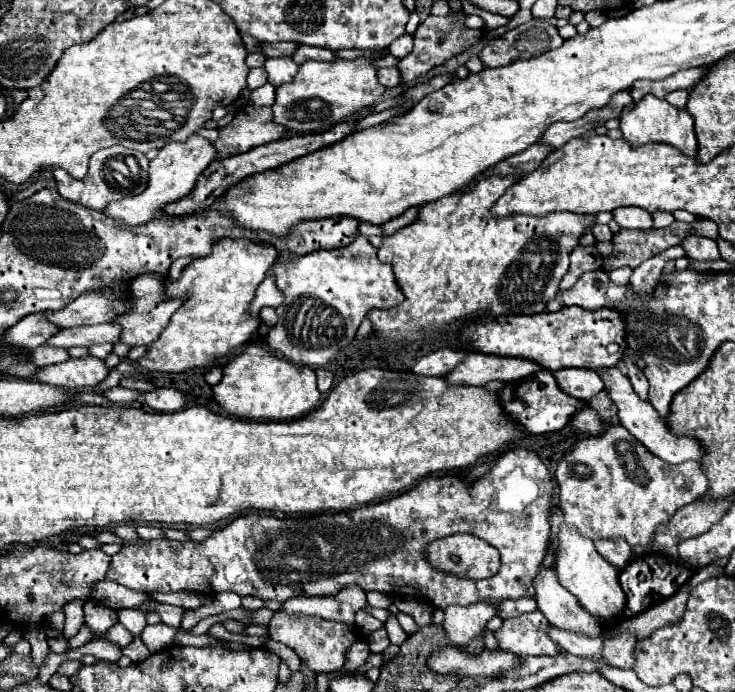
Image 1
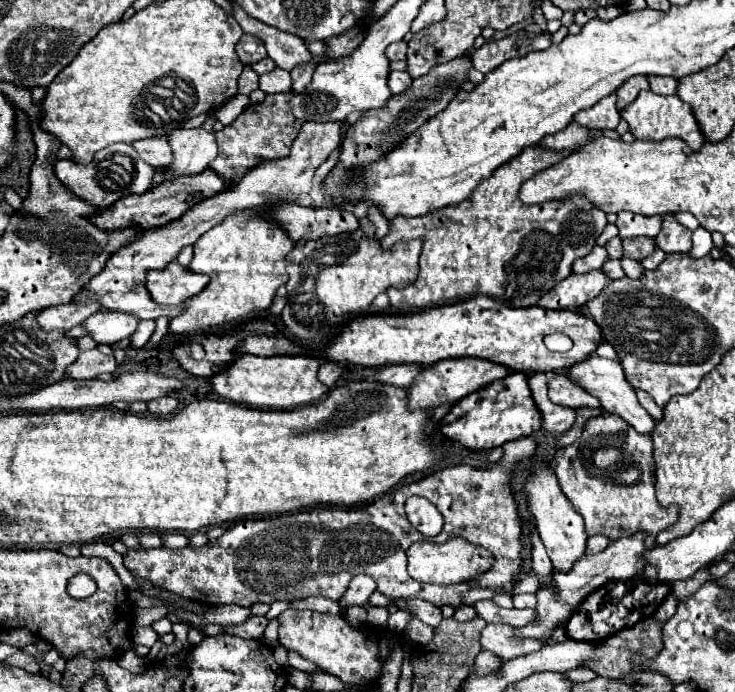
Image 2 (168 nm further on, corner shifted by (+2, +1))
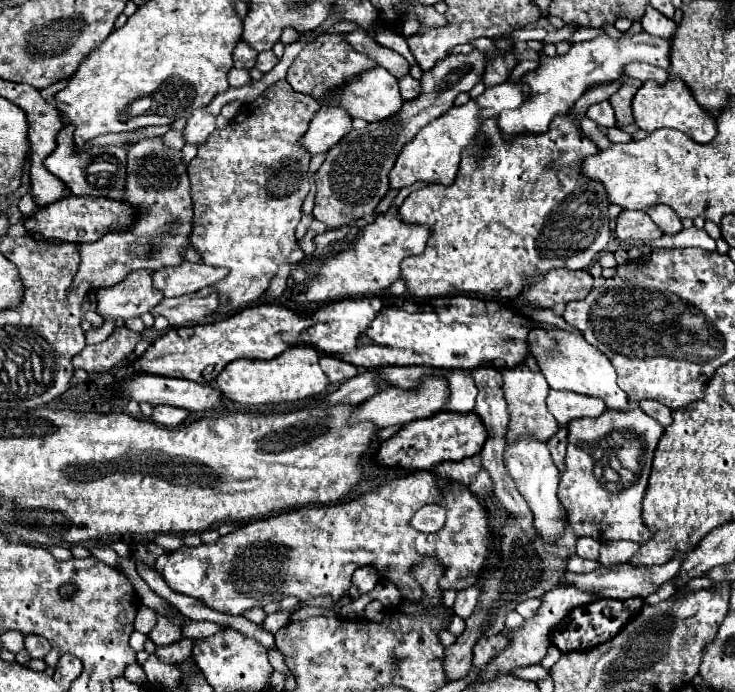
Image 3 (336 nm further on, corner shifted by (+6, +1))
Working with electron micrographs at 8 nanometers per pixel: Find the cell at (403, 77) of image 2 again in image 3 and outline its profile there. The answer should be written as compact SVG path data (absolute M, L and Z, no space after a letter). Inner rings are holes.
M402 76L402 78L398 80L398 86L400 86L400 94L402 94L404 100L412 100L412 98L416 98L418 92L420 92L420 82L414 80L412 76Z

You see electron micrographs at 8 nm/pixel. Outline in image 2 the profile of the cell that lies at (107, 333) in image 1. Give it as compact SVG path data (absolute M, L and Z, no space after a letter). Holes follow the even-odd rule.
M98 310L84 322L84 326L88 328L88 336L92 336L98 344L116 344L134 334L138 318L116 310Z

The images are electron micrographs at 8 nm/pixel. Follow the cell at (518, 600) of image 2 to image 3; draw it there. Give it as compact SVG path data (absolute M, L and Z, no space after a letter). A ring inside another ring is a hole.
M530 598L530 600L526 600L526 602L520 602L520 604L516 606L516 612L518 612L520 616L524 616L524 618L530 618L530 616L536 612L538 606L540 606L540 600L538 600L538 598Z

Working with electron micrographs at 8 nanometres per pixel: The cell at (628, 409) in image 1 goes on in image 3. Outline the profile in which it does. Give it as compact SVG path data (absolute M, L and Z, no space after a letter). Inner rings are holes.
M538 326L528 334L528 344L550 388L602 398L606 408L618 412L634 408L634 404L626 398L626 392L616 384L616 370L610 366L610 360L594 346L590 346L584 338L556 326Z

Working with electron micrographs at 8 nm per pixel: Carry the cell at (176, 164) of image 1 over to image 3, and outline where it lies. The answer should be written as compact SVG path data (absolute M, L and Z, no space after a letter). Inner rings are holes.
M200 108L200 110L194 110L194 114L188 118L188 124L186 128L182 130L184 134L184 140L188 144L194 144L194 146L200 146L202 142L208 140L208 136L216 130L216 118L206 110L206 108Z

